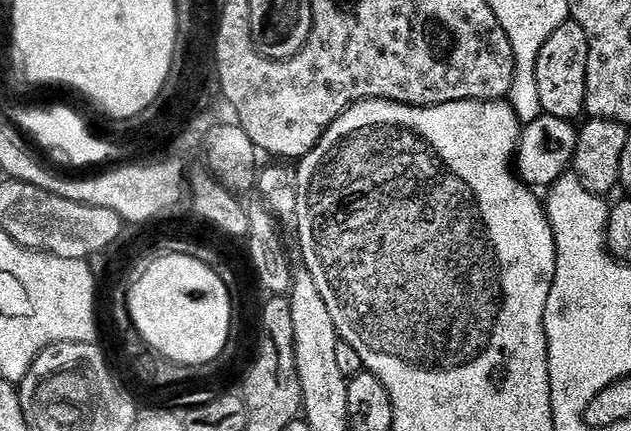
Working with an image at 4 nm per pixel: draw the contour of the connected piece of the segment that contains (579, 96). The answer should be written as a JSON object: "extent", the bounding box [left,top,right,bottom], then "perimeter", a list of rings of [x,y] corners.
{"extent":[537,19,589,122],"perimeter":[[[569,19],[545,39],[541,55],[537,55],[537,92],[541,94],[541,107],[546,116],[570,122],[584,116],[588,67],[589,39],[583,28]]]}

